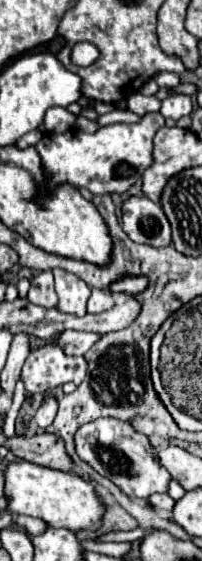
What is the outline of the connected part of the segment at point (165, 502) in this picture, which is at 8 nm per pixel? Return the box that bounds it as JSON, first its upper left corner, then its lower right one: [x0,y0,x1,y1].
[149,494,175,514]

